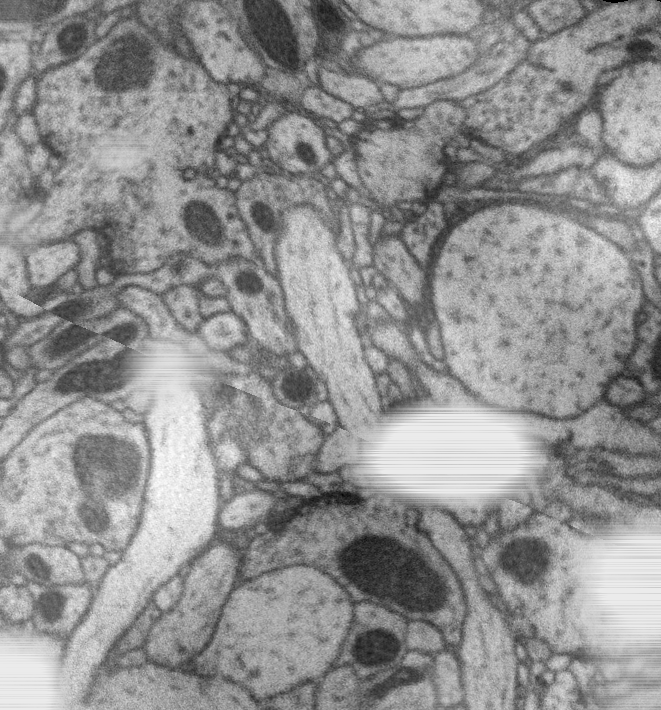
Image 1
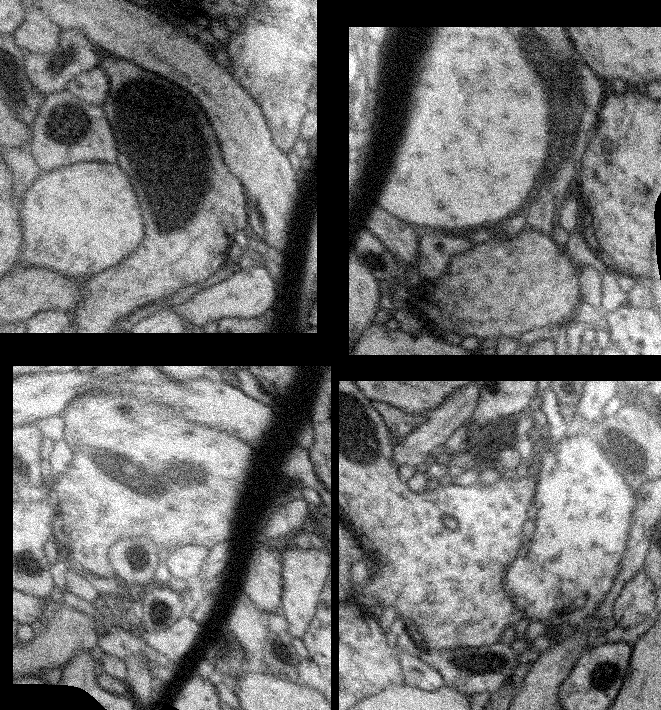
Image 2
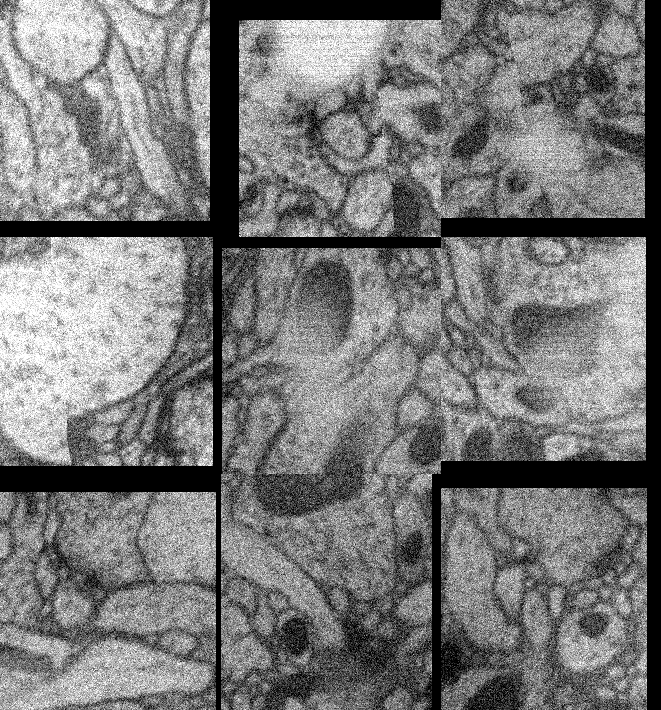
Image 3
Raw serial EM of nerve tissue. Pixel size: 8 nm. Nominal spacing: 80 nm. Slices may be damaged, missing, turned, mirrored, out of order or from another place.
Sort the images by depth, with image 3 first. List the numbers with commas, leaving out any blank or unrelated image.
3, 1, 2

